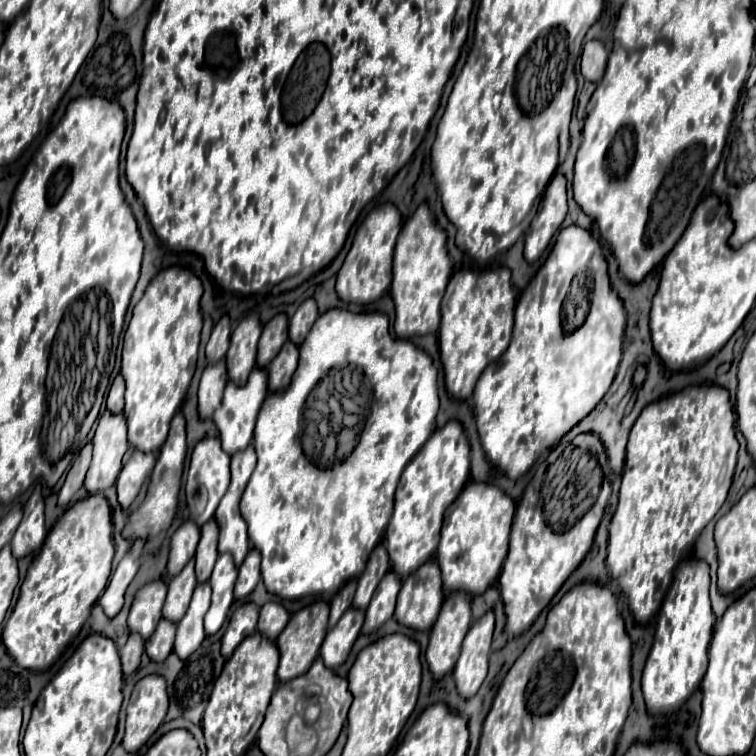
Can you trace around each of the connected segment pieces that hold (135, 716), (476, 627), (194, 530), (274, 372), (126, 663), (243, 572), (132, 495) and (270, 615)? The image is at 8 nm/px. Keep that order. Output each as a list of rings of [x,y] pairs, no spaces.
[[[148,675],[140,679],[132,691],[128,717],[126,717],[126,735],[122,747],[126,753],[136,753],[148,739],[156,733],[168,711],[168,693],[166,679],[160,675]]]
[[[488,611],[482,619],[472,623],[464,643],[462,655],[454,667],[454,681],[460,697],[470,699],[478,693],[482,681],[488,673],[488,655],[494,631],[494,613]]]
[[[192,521],[180,525],[170,543],[170,559],[168,559],[168,575],[178,575],[184,565],[194,557],[196,545],[200,541],[200,527]]]
[[[286,341],[276,359],[266,367],[268,389],[272,393],[286,389],[296,371],[296,365],[298,365],[298,347],[292,341]]]
[[[130,633],[128,643],[120,649],[120,659],[122,659],[124,675],[132,675],[138,669],[142,653],[144,653],[144,639],[138,633]]]
[[[252,549],[246,555],[246,559],[244,559],[244,563],[242,563],[240,571],[238,571],[238,581],[236,581],[234,597],[236,599],[248,597],[256,589],[258,581],[260,581],[260,553],[256,549]]]
[[[134,451],[132,457],[126,461],[126,465],[118,477],[118,483],[116,483],[118,503],[120,503],[124,513],[128,511],[128,507],[136,499],[144,479],[152,473],[154,463],[156,463],[156,455],[154,453],[142,453],[142,451]]]
[[[266,603],[260,609],[260,621],[258,621],[258,633],[262,633],[266,639],[276,641],[278,633],[286,627],[286,621],[290,619],[288,611],[280,603]]]

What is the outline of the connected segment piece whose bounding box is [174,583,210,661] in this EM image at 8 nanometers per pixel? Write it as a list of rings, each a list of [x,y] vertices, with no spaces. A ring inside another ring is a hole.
[[[200,583],[192,595],[192,603],[190,603],[184,619],[176,627],[174,653],[178,657],[182,657],[182,661],[186,661],[186,657],[190,657],[190,653],[194,653],[206,637],[202,621],[204,621],[208,607],[210,607],[210,585]]]

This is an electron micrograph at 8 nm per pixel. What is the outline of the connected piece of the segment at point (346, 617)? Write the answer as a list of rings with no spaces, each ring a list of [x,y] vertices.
[[[352,607],[342,615],[338,625],[332,631],[328,631],[326,641],[322,643],[322,649],[320,649],[320,657],[324,659],[326,667],[336,669],[348,659],[350,649],[356,637],[360,635],[362,621],[364,621],[364,611]]]

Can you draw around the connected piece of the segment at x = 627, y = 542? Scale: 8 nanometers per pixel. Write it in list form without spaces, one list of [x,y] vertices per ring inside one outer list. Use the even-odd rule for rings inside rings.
[[[718,385],[686,387],[680,393],[664,397],[642,409],[636,419],[626,453],[618,509],[610,521],[606,567],[628,597],[628,605],[638,623],[648,623],[660,609],[672,583],[676,565],[690,553],[702,529],[724,505],[732,473],[736,467],[738,441],[734,431],[734,411],[728,391]]]

